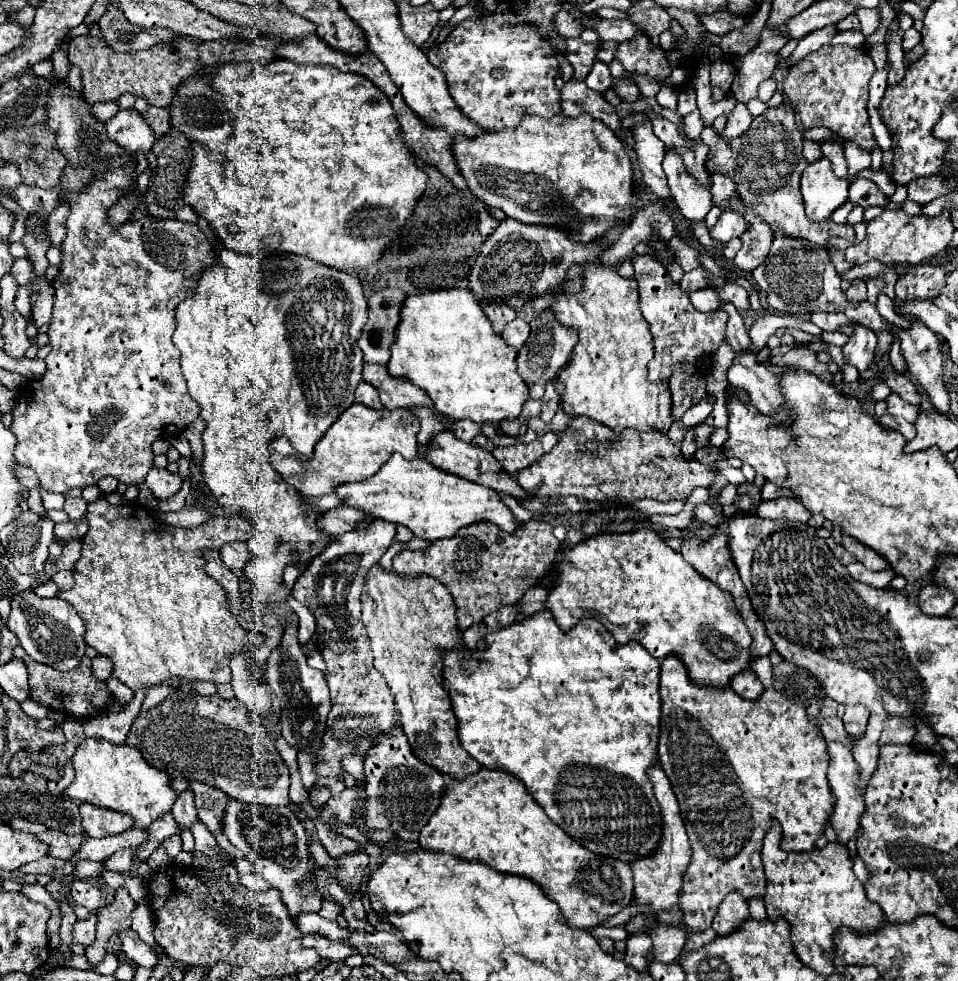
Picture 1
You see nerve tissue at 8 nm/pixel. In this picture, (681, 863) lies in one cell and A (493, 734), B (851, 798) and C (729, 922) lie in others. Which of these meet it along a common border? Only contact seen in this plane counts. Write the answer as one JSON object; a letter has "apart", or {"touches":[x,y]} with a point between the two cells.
{"A":{"touches":[661,815]},"B":"apart","C":"apart"}

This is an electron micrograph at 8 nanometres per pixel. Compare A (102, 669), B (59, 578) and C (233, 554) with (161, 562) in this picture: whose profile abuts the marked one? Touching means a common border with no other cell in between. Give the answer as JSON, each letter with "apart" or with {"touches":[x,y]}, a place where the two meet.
{"A":{"touches":[110,661]},"B":{"touches":[72,584]},"C":{"touches":[231,541]}}

